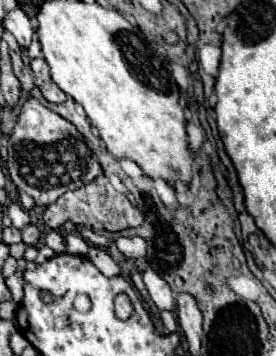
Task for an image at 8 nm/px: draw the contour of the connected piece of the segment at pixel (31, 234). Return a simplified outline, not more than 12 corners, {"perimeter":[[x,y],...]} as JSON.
{"perimeter":[[36,225],[22,231],[22,243],[26,247],[36,245],[40,231]]}

